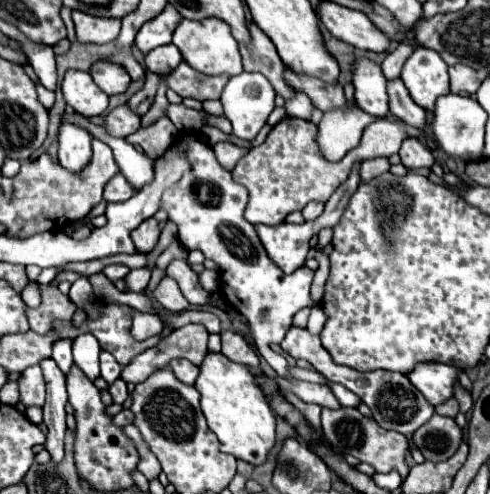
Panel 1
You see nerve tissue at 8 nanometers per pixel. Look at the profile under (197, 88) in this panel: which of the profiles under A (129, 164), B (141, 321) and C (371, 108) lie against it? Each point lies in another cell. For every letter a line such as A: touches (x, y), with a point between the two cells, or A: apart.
A: apart
B: apart
C: apart

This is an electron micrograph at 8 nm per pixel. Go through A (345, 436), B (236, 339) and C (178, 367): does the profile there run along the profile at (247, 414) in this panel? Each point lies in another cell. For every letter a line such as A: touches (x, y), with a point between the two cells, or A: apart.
A: apart
B: touches (237, 362)
C: touches (197, 375)

